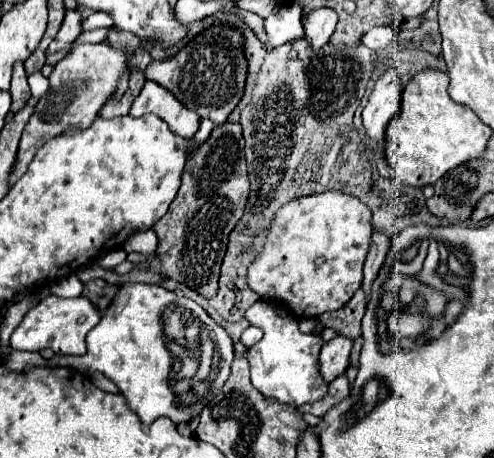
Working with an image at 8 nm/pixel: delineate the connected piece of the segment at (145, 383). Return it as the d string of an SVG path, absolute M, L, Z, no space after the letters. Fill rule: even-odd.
M125 283L125 285L121 285L121 291L119 291L119 295L113 299L113 303L109 305L109 309L103 313L103 317L101 317L101 321L99 321L99 325L97 327L93 327L93 331L91 333L87 333L87 353L82 356L70 356L70 355L60 355L55 354L50 360L46 361L39 355L39 353L21 353L21 351L15 351L15 349L11 349L7 355L3 355L3 365L7 367L7 369L11 369L11 371L25 371L27 367L37 367L37 365L50 365L54 366L62 366L62 367L75 367L75 369L79 369L79 371L83 371L83 373L89 373L89 371L101 371L105 377L109 377L117 387L119 387L119 391L121 391L121 395L127 399L127 403L129 403L129 407L131 407L131 411L133 413L137 413L139 417L141 417L141 421L145 423L145 425L149 425L153 419L157 419L157 417L169 417L171 421L175 421L175 423L189 423L193 417L197 417L199 413L195 411L195 407L193 407L193 411L189 411L189 407L181 407L179 403L175 403L175 393L173 393L173 389L171 389L171 385L169 385L169 377L171 377L171 365L173 365L173 357L171 357L171 353L169 353L169 349L167 349L167 335L165 335L165 327L163 327L163 311L165 311L165 307L169 305L169 303L173 303L175 301L175 293L173 291L169 291L169 289L165 289L165 287L161 287L161 285L147 285L147 283Z

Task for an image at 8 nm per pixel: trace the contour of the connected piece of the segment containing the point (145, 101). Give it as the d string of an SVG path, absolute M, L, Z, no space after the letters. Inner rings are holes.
M145 81L139 97L133 101L133 107L129 111L133 117L143 117L147 113L159 115L163 121L169 123L169 127L177 135L193 137L199 127L199 115L191 109L187 109L171 91L161 87L155 81Z

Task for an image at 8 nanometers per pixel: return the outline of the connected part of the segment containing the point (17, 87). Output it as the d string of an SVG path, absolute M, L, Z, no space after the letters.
M21 61L15 63L15 67L13 67L13 79L11 79L9 91L11 91L11 97L13 97L11 111L23 109L23 105L31 97L31 91L29 91L29 83L27 83L27 71L25 71L25 65Z

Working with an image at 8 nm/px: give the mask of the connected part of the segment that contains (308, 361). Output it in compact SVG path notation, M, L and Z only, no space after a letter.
M257 301L245 317L251 325L263 329L263 339L249 347L247 359L251 365L251 383L269 399L273 397L285 405L305 405L315 403L327 395L327 381L319 371L319 351L323 347L321 335L305 335L297 327L297 319L279 317L267 301Z

